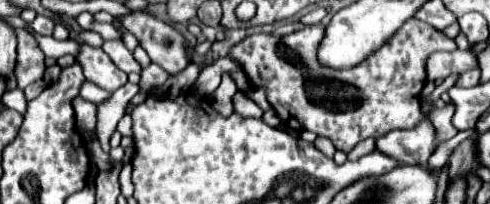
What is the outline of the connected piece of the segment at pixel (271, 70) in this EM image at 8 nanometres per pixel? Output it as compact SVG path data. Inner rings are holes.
M409 19L393 35L393 39L389 39L389 43L385 43L385 47L381 47L381 51L375 51L375 55L371 55L365 63L359 63L357 67L353 67L349 71L329 71L325 67L321 69L315 59L317 43L321 41L323 31L325 31L323 25L313 25L313 27L295 31L291 35L283 35L283 37L277 37L271 33L249 35L231 47L229 57L239 63L239 67L245 71L249 85L253 89L263 89L267 93L267 101L271 103L271 107L275 109L277 117L281 119L281 123L285 127L295 129L295 131L299 131L299 129L313 131L319 137L327 137L333 141L333 145L337 149L341 149L345 153L349 153L361 139L381 137L393 129L413 127L413 123L417 123L417 119L421 119L419 95L425 85L425 77L427 77L425 63L427 63L429 55L435 51L457 49L455 41L449 39L447 35L443 35L439 29L431 27L425 21Z

